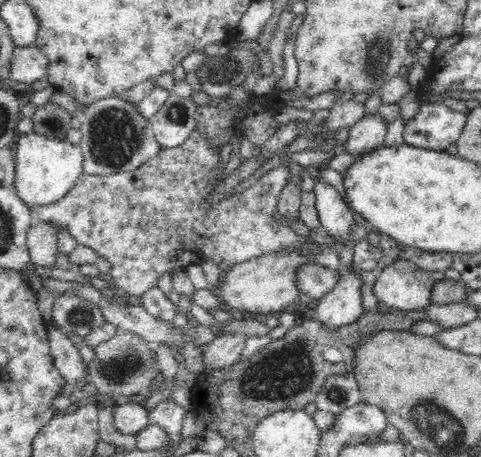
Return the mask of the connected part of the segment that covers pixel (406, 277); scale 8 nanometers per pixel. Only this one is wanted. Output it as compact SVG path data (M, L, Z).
M398 259L376 275L373 293L379 304L400 311L413 311L431 303L434 283L432 271L424 270L412 261Z

